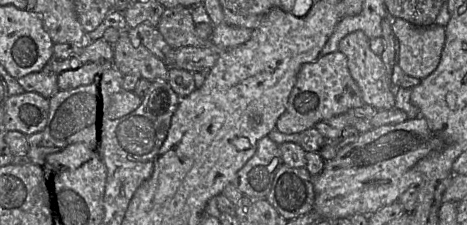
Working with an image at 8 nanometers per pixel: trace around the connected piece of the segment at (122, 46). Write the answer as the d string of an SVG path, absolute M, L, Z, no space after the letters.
M121 30L113 50L115 66L124 74L140 74L152 81L169 80L169 66L144 45L134 46L129 30Z

